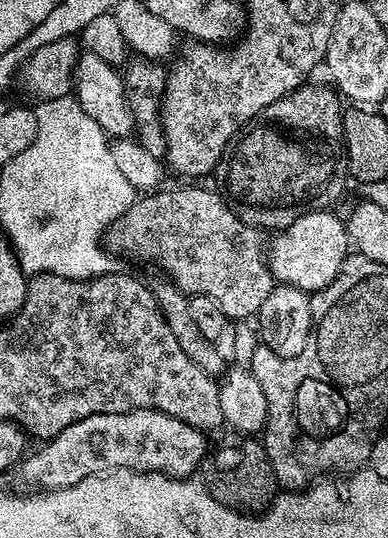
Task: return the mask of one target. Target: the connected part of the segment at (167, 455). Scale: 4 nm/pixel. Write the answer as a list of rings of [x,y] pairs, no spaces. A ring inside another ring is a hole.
[[[138,409],[126,411],[125,414],[93,415],[68,425],[68,429],[64,429],[55,439],[45,440],[39,446],[42,447],[39,451],[31,450],[17,468],[18,479],[26,486],[23,488],[37,489],[42,493],[68,489],[90,475],[105,475],[108,469],[156,471],[160,475],[173,475],[175,479],[184,479],[193,476],[201,468],[202,460],[208,454],[206,439],[207,432],[197,431],[192,425],[159,411]]]

